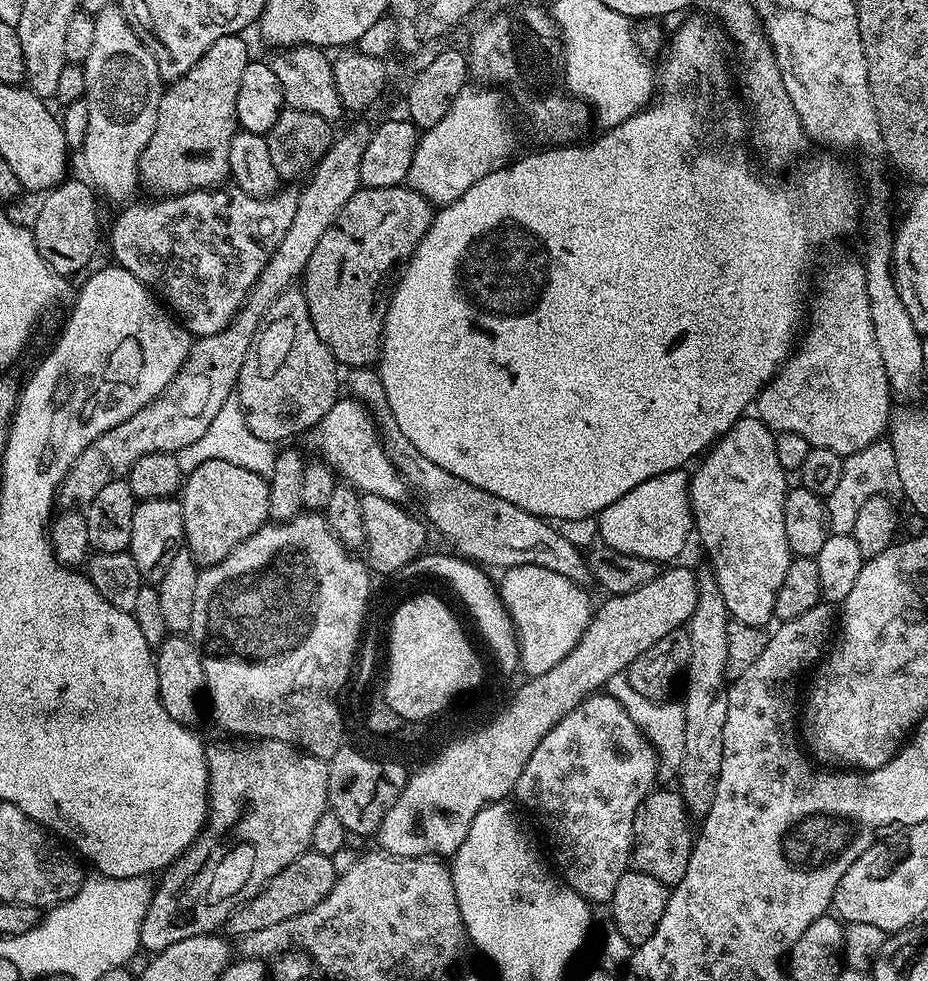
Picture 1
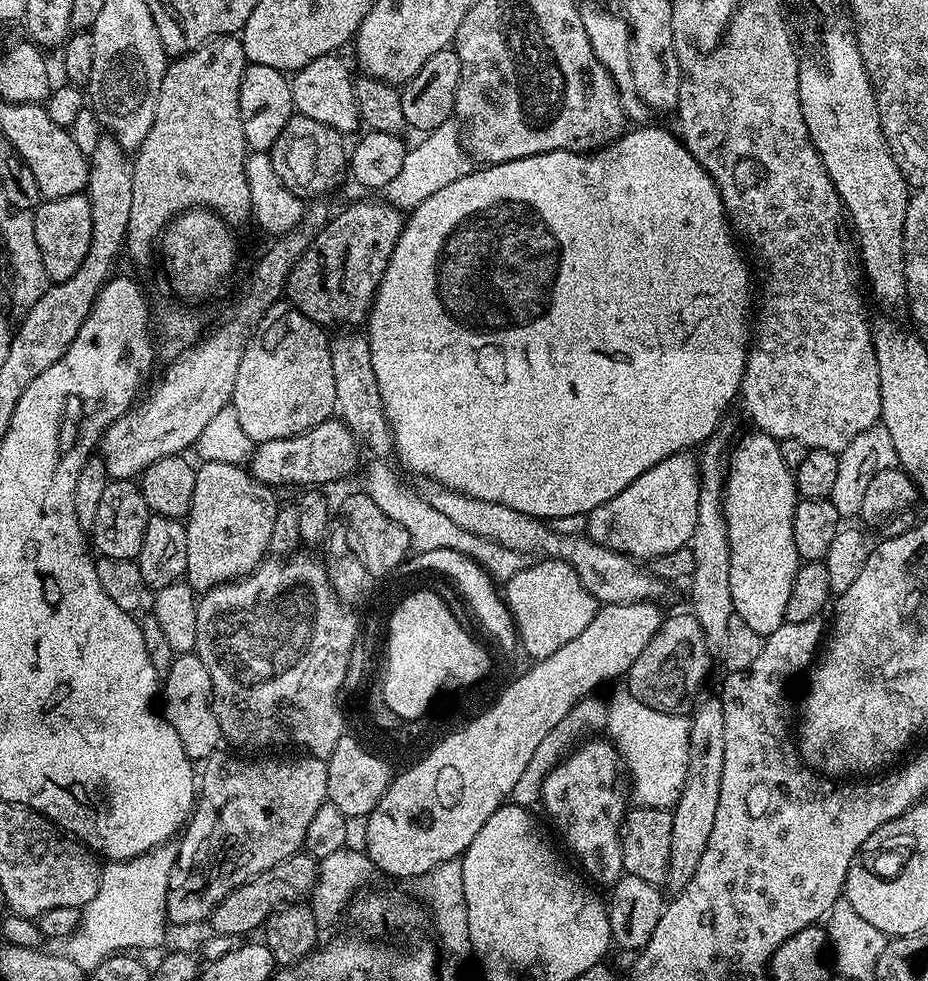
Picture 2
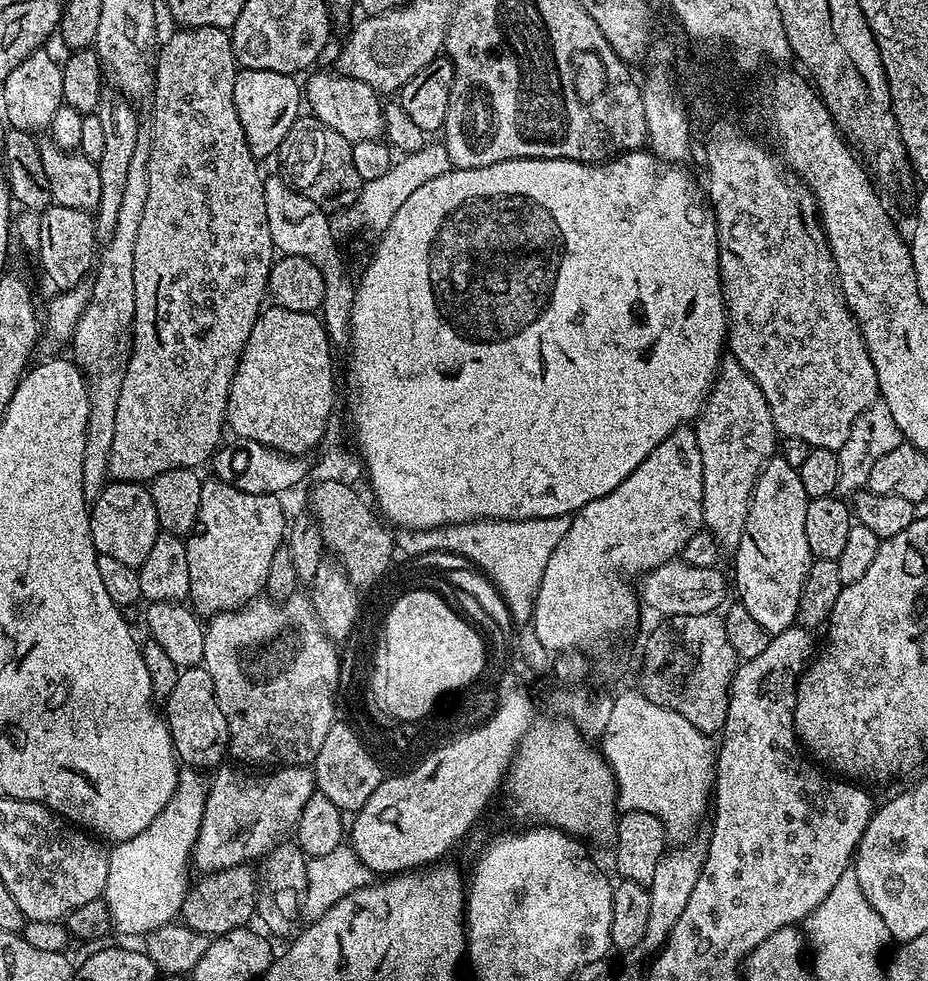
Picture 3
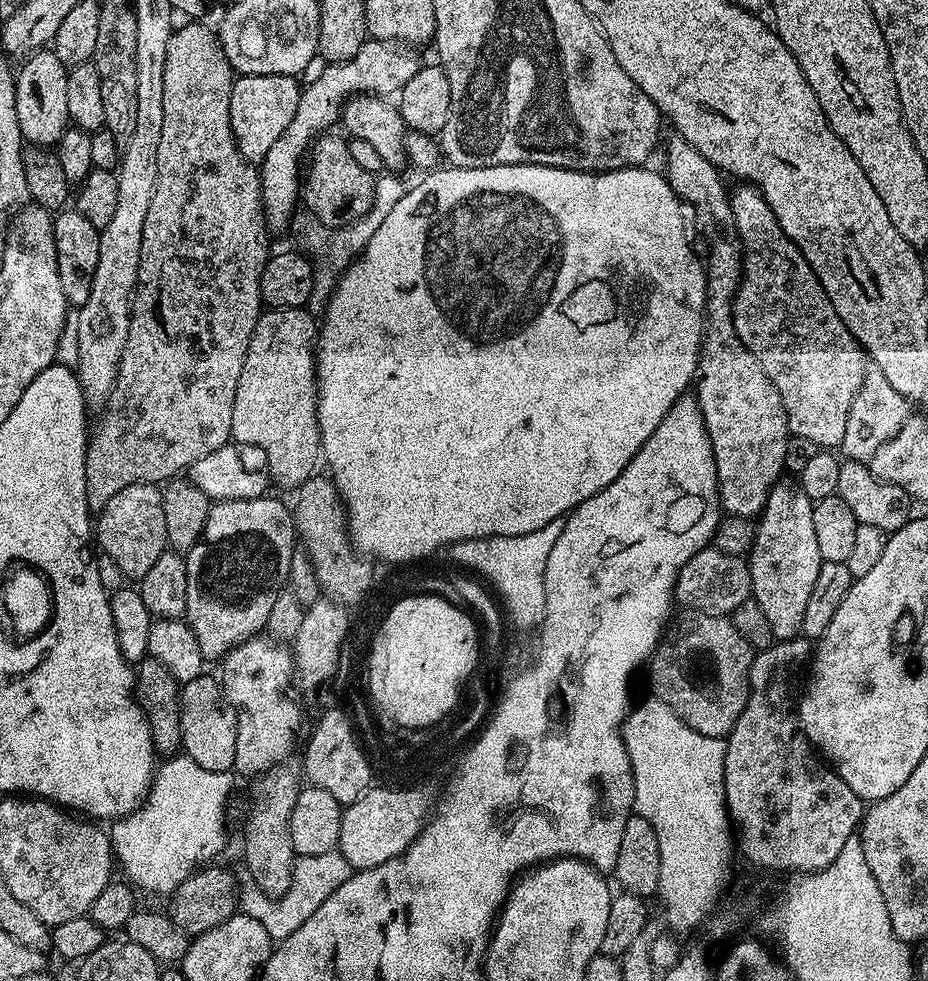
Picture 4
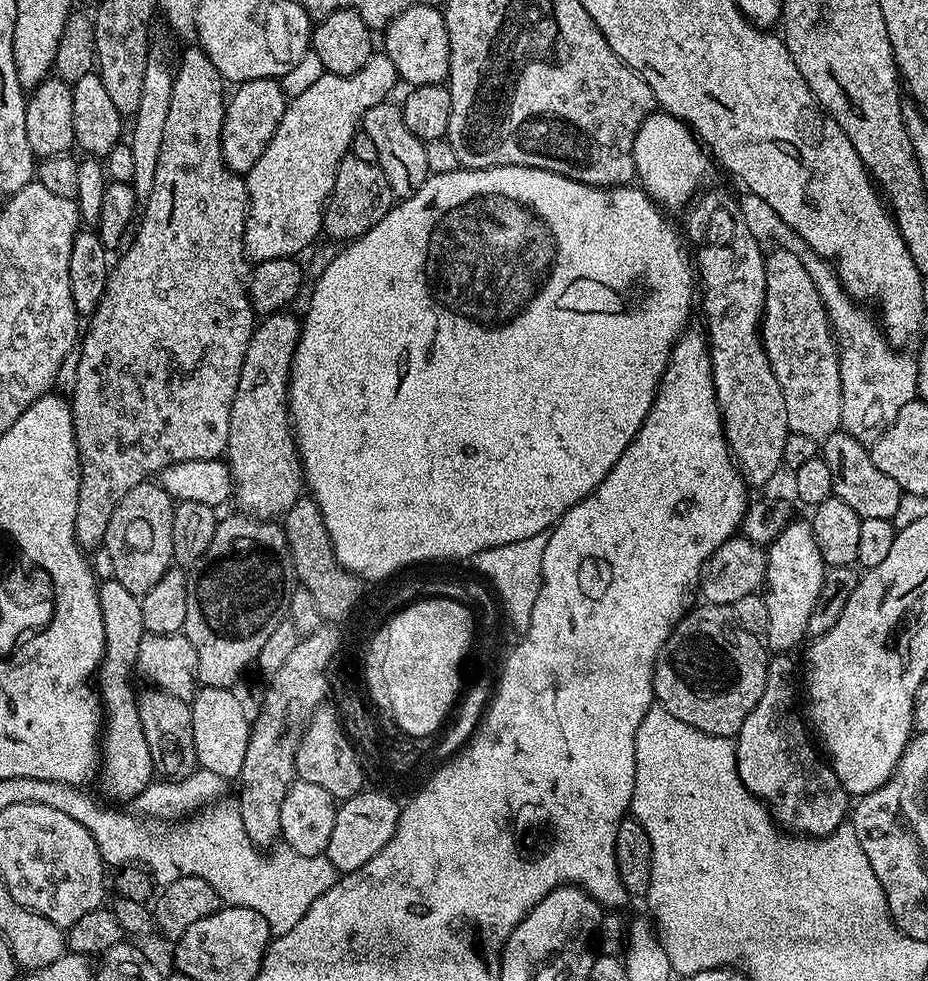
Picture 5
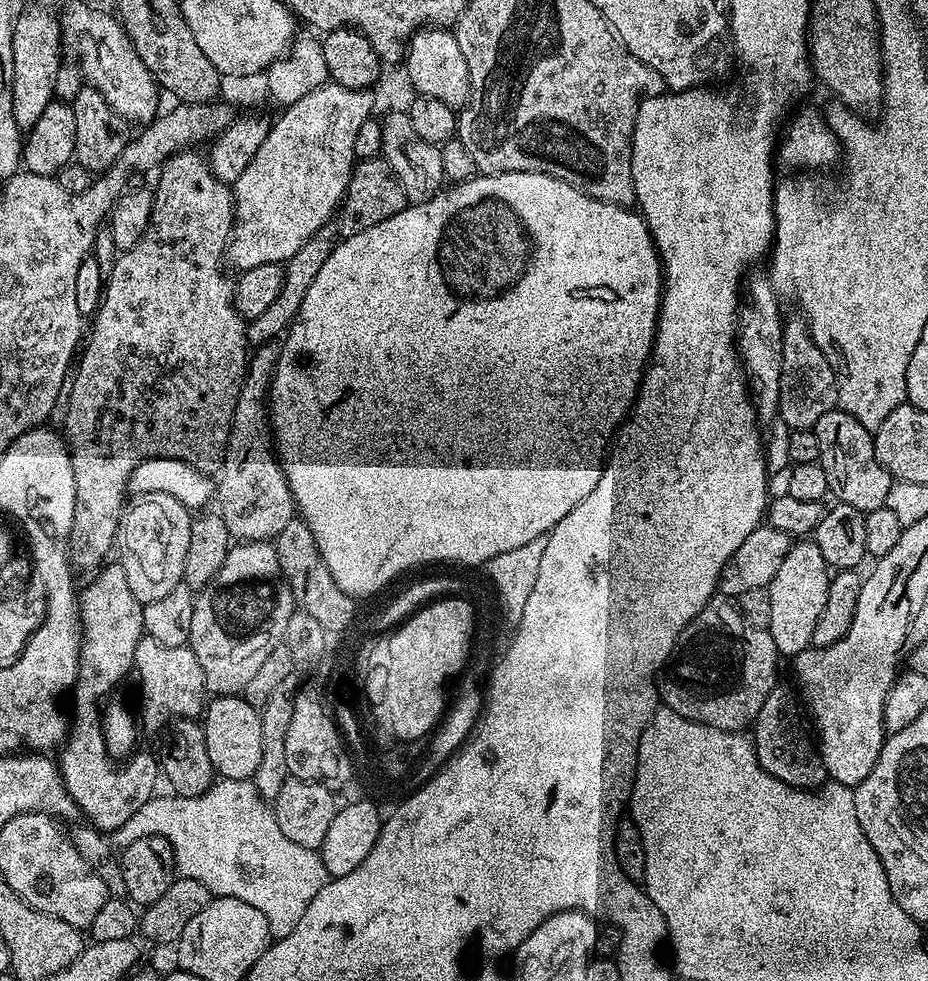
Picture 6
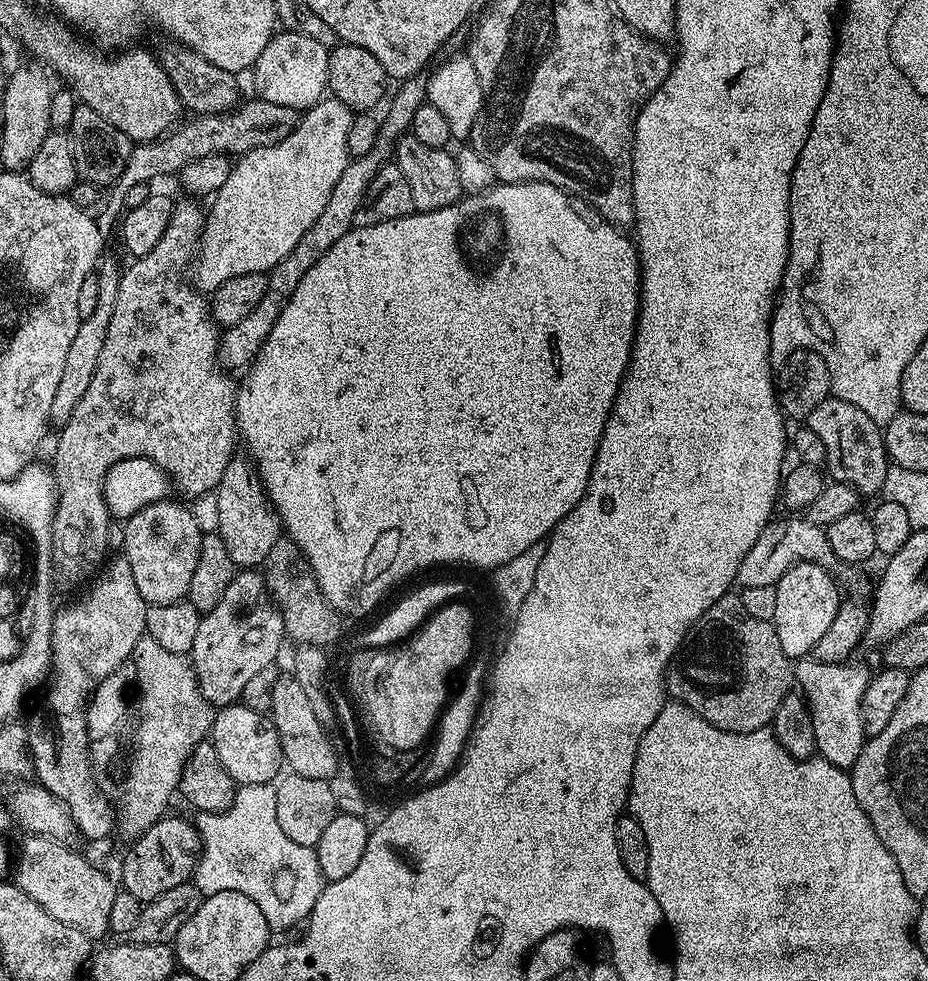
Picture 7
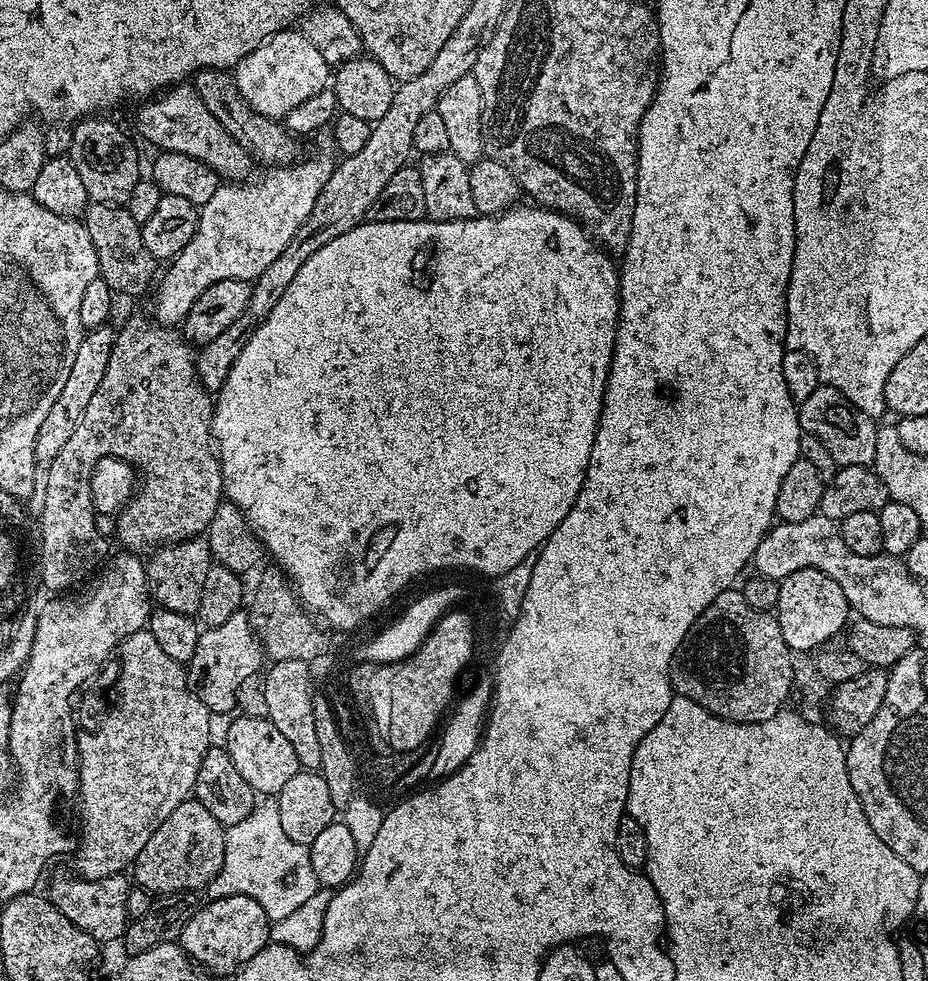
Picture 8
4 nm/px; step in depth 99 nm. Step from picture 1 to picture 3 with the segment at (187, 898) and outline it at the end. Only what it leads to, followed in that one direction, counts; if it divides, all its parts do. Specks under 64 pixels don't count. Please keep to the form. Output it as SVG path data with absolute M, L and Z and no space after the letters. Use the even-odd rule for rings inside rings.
M280 766L275 770L265 771L268 772L265 776L251 776L248 772L228 767L217 768L210 776L206 810L202 814L202 826L198 830L196 845L192 848L192 864L200 874L259 861L271 848L285 843L290 834L296 831L302 806L310 802L316 791L316 778L313 769L308 766Z

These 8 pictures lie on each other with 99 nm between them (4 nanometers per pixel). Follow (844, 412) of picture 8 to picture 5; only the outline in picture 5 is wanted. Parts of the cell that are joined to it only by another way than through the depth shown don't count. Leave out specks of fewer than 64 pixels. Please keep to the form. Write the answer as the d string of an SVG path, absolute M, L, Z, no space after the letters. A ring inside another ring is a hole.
M837 430L824 438L822 455L830 468L833 479L832 492L840 501L850 506L861 519L886 518L891 520L898 510L903 492L894 478L887 477L875 466L871 453L864 445L848 432Z

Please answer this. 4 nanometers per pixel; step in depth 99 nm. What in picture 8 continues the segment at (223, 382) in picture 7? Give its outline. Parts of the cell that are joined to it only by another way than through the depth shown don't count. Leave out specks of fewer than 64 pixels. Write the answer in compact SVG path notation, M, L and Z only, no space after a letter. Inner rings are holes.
M132 316L128 320L128 325L124 329L115 333L113 342L113 352L107 363L106 372L99 383L97 390L87 403L86 410L83 411L81 420L77 424L77 429L71 435L72 444L96 444L96 452L120 452L120 458L131 464L136 469L139 476L139 484L136 492L132 496L132 501L121 510L120 515L115 517L116 536L124 543L125 549L133 553L143 553L143 548L156 550L161 546L169 544L179 544L181 540L195 537L197 534L207 533L210 526L210 518L214 518L214 510L225 499L224 479L220 469L220 457L214 447L212 439L212 414L214 411L214 400L204 385L200 382L200 377L196 374L196 352L193 345L185 340L183 335L175 327L165 326L156 323L155 319L144 316Z

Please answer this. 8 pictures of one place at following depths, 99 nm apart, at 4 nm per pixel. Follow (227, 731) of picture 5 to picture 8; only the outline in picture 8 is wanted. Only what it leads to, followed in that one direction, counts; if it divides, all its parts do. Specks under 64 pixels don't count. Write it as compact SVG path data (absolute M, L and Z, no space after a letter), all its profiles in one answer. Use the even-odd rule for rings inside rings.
M237 715L237 720L228 728L226 747L230 754L230 762L238 769L238 774L250 782L250 786L261 797L272 798L277 792L294 778L294 774L302 771L298 762L298 754L290 746L290 741L279 731L278 726L267 716Z

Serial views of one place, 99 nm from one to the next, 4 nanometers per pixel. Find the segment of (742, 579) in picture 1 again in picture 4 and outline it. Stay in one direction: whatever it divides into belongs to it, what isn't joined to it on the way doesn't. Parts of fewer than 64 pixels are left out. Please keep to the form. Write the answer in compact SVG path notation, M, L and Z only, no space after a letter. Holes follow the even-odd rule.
M777 482L770 490L758 517L752 550L746 557L752 579L751 599L762 606L762 614L766 614L766 622L770 622L776 640L801 635L802 614L806 614L806 602L810 599L810 590L814 590L822 563L814 534L814 501L802 491L799 483L784 483Z

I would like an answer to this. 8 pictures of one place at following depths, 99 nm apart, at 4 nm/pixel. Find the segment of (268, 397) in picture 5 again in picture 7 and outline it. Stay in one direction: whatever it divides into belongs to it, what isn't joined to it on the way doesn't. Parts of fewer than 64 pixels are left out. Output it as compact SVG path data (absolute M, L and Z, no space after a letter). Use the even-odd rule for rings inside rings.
M233 458L226 466L226 474L222 474L222 482L216 488L216 524L222 542L226 542L226 550L235 562L237 569L256 570L263 565L266 554L274 547L274 542L282 538L282 525L268 495L264 493L264 485L260 483L260 475L251 459Z

